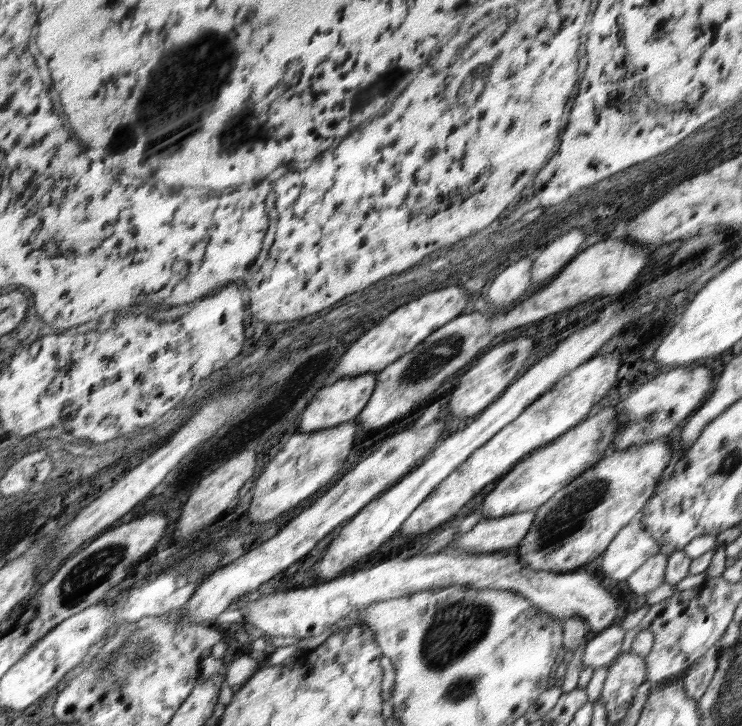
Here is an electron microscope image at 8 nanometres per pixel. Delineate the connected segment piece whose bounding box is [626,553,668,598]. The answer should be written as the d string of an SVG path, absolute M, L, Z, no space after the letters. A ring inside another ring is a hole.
M661 553L646 560L646 563L626 580L630 590L638 595L638 598L656 590L658 586L664 583L667 561L668 557Z

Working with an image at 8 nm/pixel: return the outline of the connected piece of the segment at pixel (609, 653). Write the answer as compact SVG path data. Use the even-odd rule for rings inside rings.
M619 620L604 631L590 636L581 656L581 668L584 669L587 666L594 669L602 668L602 666L608 667L612 660L617 658L624 636L626 636L626 631L622 629Z

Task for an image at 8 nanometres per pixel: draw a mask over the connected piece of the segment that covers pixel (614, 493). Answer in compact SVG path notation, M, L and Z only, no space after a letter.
M666 437L647 442L642 446L631 446L620 452L609 452L592 469L582 473L570 485L554 493L549 501L537 508L536 520L521 542L522 546L518 546L516 550L520 563L534 570L552 573L568 573L576 571L580 566L584 568L586 564L592 564L592 560L596 560L596 556L602 554L602 550L613 543L614 537L635 516L640 515L645 504L656 492L656 486L665 477L664 472L673 455L674 450L672 451Z

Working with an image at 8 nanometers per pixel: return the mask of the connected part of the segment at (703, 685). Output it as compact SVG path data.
M715 644L683 673L685 691L690 699L700 699L710 686L719 659L719 646Z

